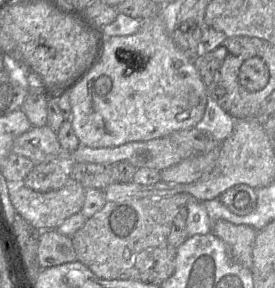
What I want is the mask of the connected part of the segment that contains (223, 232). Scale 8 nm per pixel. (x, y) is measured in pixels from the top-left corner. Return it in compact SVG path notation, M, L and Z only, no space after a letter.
M226 220L213 224L212 232L227 246L231 258L238 264L252 269L253 248L258 231L249 225L235 225Z

